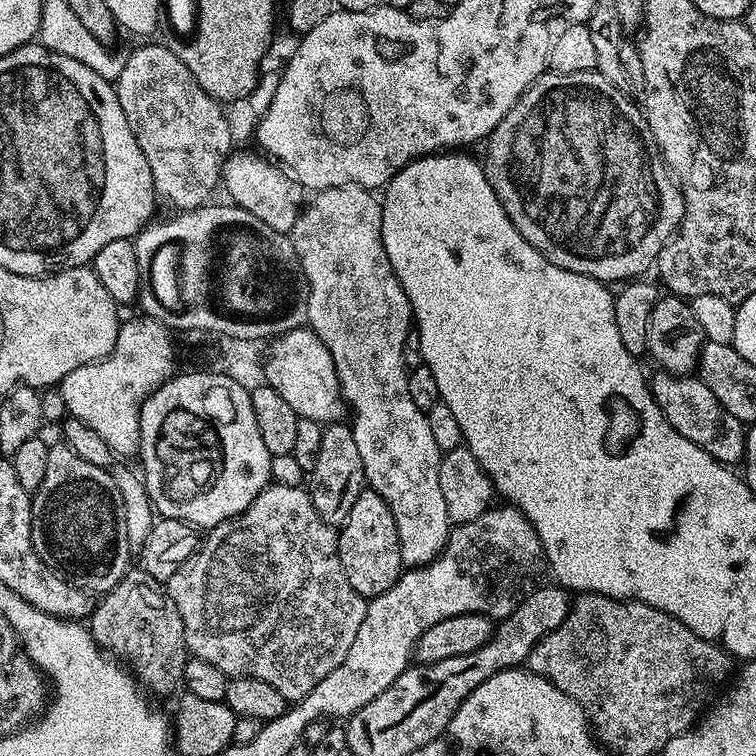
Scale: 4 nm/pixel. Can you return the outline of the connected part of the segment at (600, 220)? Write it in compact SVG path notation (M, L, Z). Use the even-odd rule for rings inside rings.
M548 70L543 76L539 76L533 84L518 98L516 105L508 111L506 118L498 122L498 126L487 137L488 153L482 156L484 173L494 190L498 194L498 202L506 210L510 222L554 266L570 270L574 274L586 274L595 280L613 282L628 282L633 278L640 278L645 275L647 268L651 269L660 257L660 251L665 248L668 241L676 235L680 224L684 220L684 194L680 185L676 183L673 175L664 163L664 156L656 145L654 134L646 122L641 105L624 97L625 93L614 87L609 80L602 78L598 71L579 72L578 74L558 74Z

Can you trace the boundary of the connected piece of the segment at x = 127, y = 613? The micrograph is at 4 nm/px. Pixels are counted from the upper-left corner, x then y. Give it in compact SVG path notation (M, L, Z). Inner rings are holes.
M133 567L109 592L95 601L90 631L98 647L130 665L132 675L149 693L168 696L183 685L190 653L182 614L178 614L178 606L174 606L174 598L170 598L167 587L146 574L143 568Z

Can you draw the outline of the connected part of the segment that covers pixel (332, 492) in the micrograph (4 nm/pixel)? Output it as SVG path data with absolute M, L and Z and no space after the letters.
M344 422L327 425L322 434L322 446L318 446L318 462L314 462L310 483L306 488L314 502L314 510L318 510L322 522L333 526L342 525L354 507L354 502L358 502L358 494L365 487L362 457L358 455L358 442L354 442L351 427Z

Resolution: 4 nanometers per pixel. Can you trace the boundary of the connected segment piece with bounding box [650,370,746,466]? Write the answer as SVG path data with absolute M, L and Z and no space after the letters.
M656 370L653 376L651 373L650 387L662 414L666 414L666 422L670 422L670 426L674 426L674 430L678 430L682 438L690 438L694 446L702 446L702 450L709 452L725 466L736 466L743 461L746 446L745 424L720 405L710 386L706 386L699 375L674 376L663 370Z

